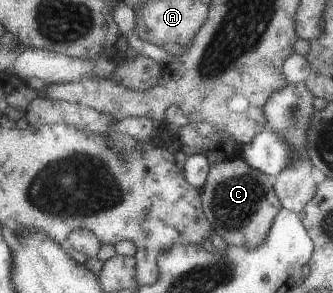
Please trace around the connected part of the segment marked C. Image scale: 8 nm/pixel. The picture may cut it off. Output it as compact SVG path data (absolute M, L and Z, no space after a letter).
M239 157L211 165L207 182L201 189L203 208L214 229L227 230L219 234L228 245L247 246L251 250L267 240L275 218L283 210L275 183L274 176L249 166Z

